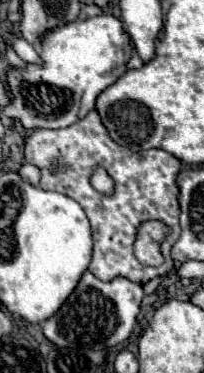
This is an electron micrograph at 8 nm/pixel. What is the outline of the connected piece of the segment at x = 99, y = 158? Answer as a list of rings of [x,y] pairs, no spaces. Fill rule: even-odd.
[[[93,109],[75,125],[63,129],[35,129],[25,139],[25,159],[41,169],[39,185],[43,189],[73,197],[89,217],[93,233],[93,257],[89,271],[95,277],[107,281],[121,275],[139,285],[145,285],[153,277],[173,271],[171,247],[181,235],[179,199],[175,185],[181,161],[175,155],[163,149],[147,149],[143,153],[131,153],[131,149],[123,149],[119,143],[107,137],[107,129],[103,129],[103,121]],[[95,165],[103,165],[115,179],[113,197],[105,197],[91,187],[89,175]],[[143,219],[163,219],[171,227],[171,235],[163,243],[165,263],[161,267],[145,267],[133,255],[135,231]]]

